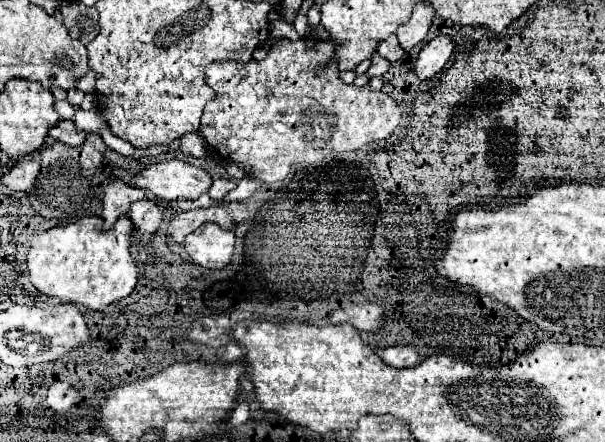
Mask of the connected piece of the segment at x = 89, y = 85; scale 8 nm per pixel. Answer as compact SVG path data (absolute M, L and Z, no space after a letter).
M89 70L85 76L77 82L77 87L82 90L84 93L95 93L95 83L96 83L96 73L92 70Z

